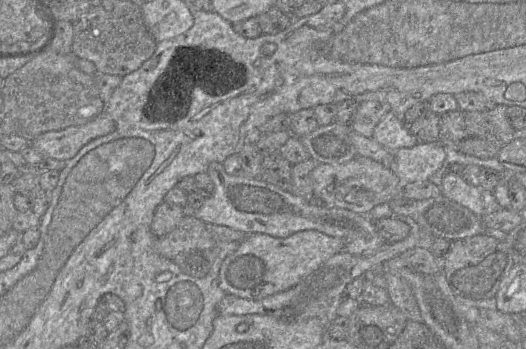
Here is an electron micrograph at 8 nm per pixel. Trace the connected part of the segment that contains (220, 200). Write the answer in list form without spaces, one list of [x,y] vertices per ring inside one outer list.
[[[218,162],[210,163],[206,172],[214,183],[214,191],[194,215],[202,221],[226,226],[246,234],[263,233],[277,238],[286,238],[299,231],[316,230],[342,239],[344,242],[342,251],[352,255],[376,251],[384,244],[375,221],[368,214],[326,206],[316,199],[307,201],[262,179],[230,175]]]

